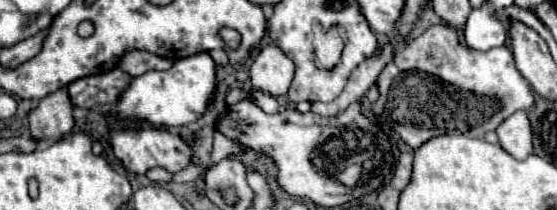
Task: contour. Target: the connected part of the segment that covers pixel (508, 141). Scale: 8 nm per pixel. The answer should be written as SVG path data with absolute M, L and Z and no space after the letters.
M516 112L506 118L498 130L500 146L518 160L524 160L532 154L532 128L526 112Z

